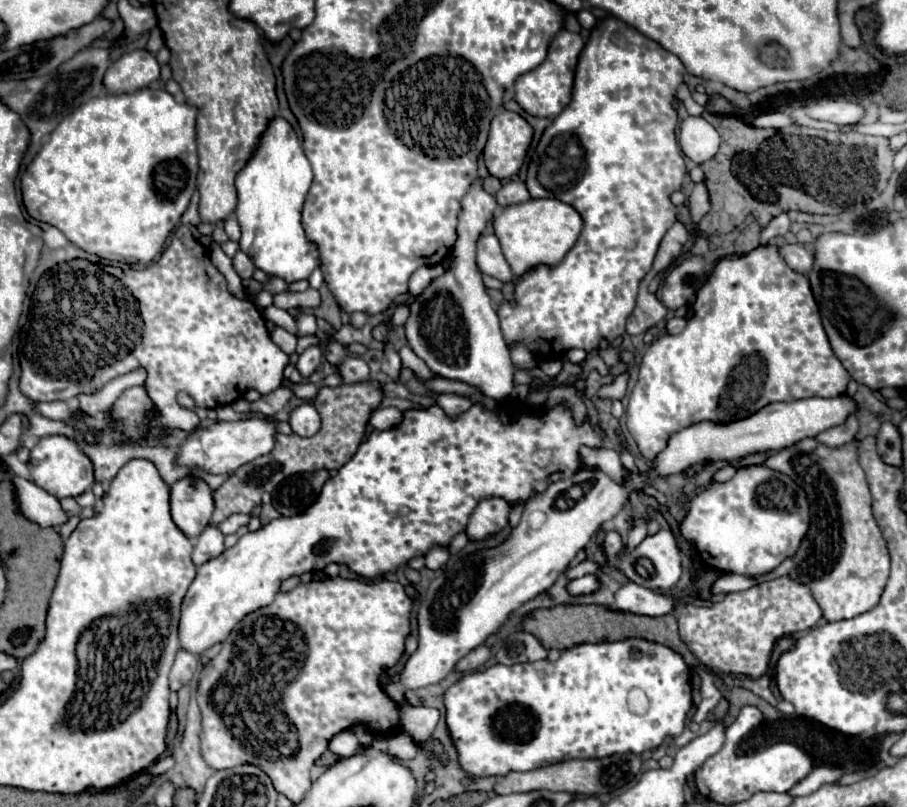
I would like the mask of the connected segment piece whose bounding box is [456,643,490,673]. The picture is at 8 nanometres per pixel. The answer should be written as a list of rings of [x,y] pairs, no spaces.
[[[482,643],[480,647],[472,649],[464,659],[460,659],[460,661],[458,661],[458,665],[456,665],[456,669],[458,669],[458,671],[462,671],[462,673],[470,673],[470,671],[474,671],[474,669],[482,667],[488,659],[490,659],[490,647]]]

